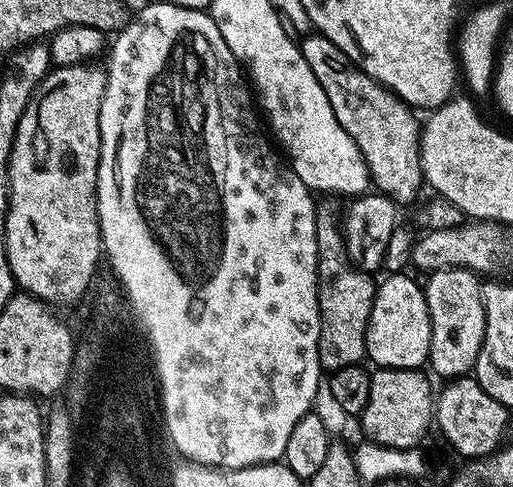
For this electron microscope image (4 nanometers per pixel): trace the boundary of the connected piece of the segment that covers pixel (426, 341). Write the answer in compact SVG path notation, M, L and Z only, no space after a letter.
M388 276L376 286L374 306L366 330L366 356L381 368L421 367L428 359L432 323L428 313L428 298L423 287L409 276Z

